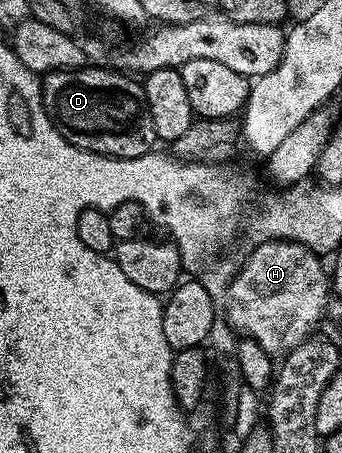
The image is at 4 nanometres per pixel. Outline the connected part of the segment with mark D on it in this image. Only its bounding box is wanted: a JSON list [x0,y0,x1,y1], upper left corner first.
[40,67,158,157]

